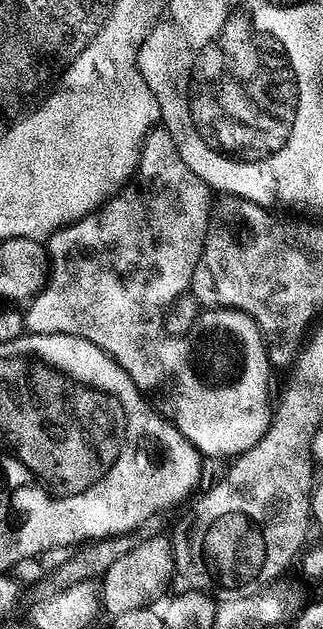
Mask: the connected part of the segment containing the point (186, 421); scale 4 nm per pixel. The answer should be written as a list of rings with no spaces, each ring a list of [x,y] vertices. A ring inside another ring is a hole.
[[[153,126],[152,130],[145,137],[143,145],[140,146],[139,165],[136,168],[133,180],[125,184],[125,187],[118,194],[113,195],[107,202],[101,204],[99,209],[91,211],[90,214],[85,215],[85,217],[80,218],[74,223],[60,227],[59,230],[48,237],[46,241],[49,260],[48,279],[39,294],[29,302],[25,310],[24,326],[29,334],[77,336],[79,339],[88,340],[92,344],[98,345],[131,377],[139,391],[143,391],[150,396],[156,410],[169,423],[174,424],[180,430],[182,437],[186,437],[186,441],[193,443],[201,456],[217,455],[218,458],[224,459],[227,455],[239,457],[244,452],[250,450],[250,448],[256,446],[260,438],[268,432],[268,425],[272,422],[273,412],[270,410],[270,403],[268,407],[270,361],[265,347],[267,346],[266,341],[256,322],[241,311],[219,308],[209,314],[211,315],[210,323],[205,325],[200,337],[192,343],[190,339],[184,337],[168,336],[165,341],[148,339],[146,337],[146,325],[142,325],[140,317],[136,317],[136,311],[142,311],[142,299],[154,299],[154,285],[168,285],[170,273],[184,273],[184,269],[197,267],[197,263],[201,259],[201,251],[204,248],[205,235],[208,232],[208,223],[211,219],[213,206],[214,197],[211,188],[205,185],[205,182],[192,172],[190,165],[186,165],[186,161],[182,161],[178,149],[174,145],[174,137],[170,137],[170,133],[164,126]]]

